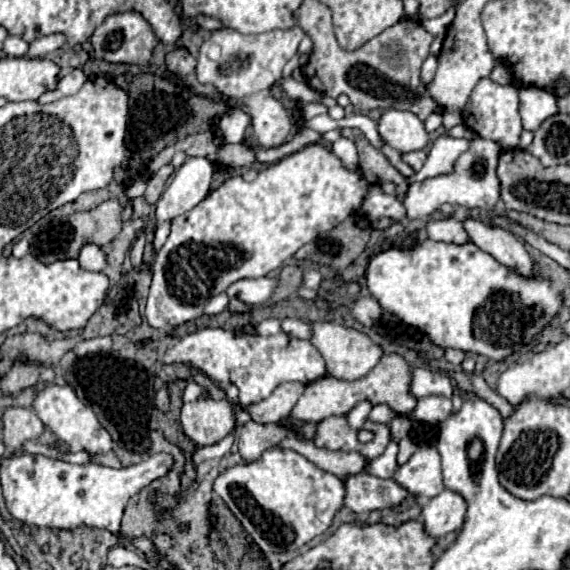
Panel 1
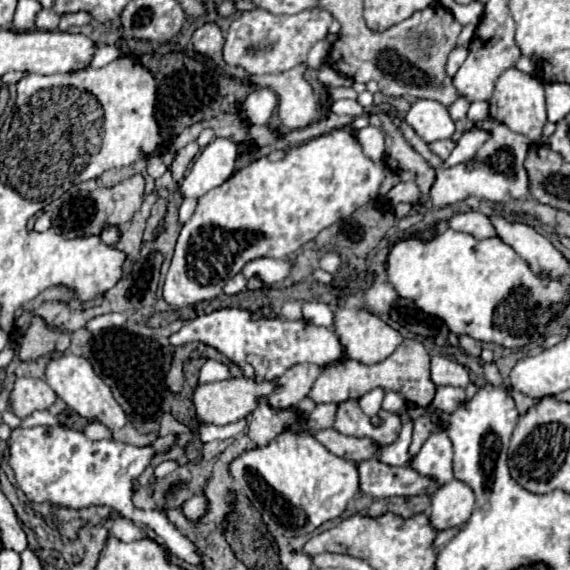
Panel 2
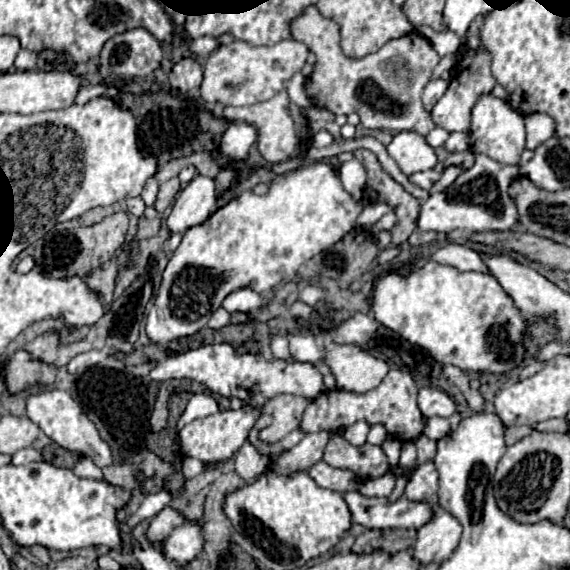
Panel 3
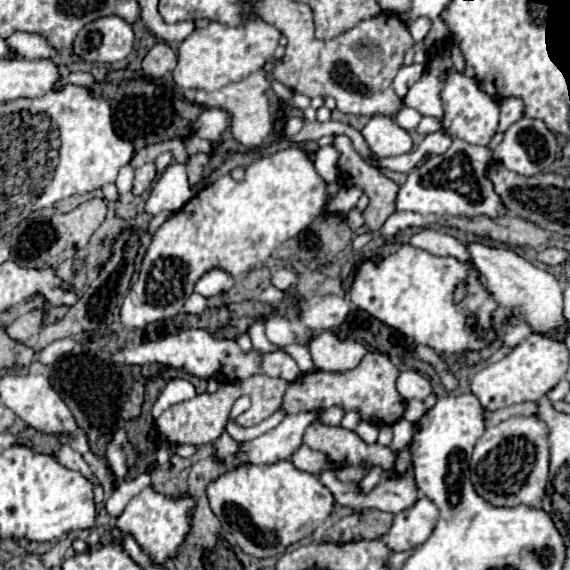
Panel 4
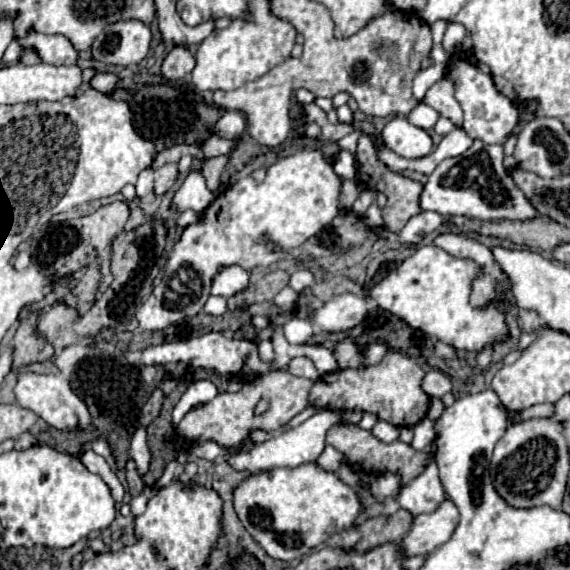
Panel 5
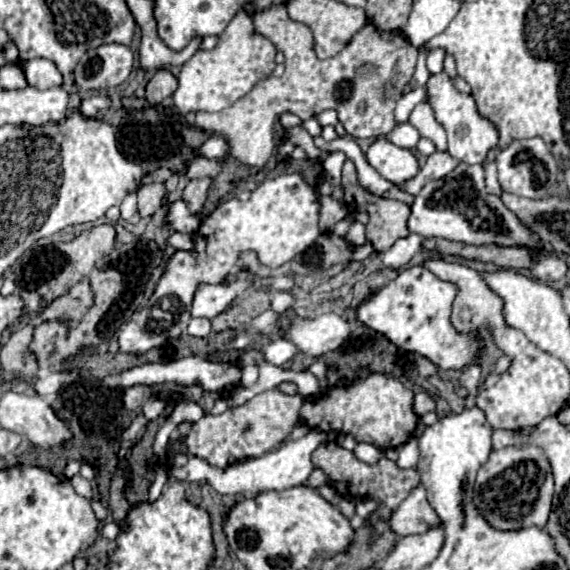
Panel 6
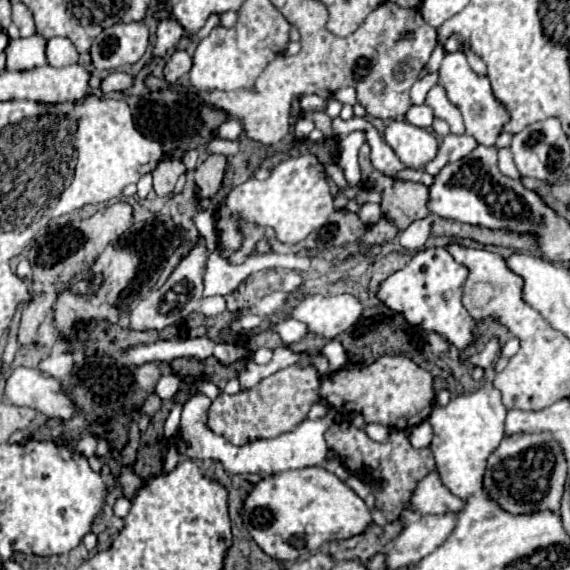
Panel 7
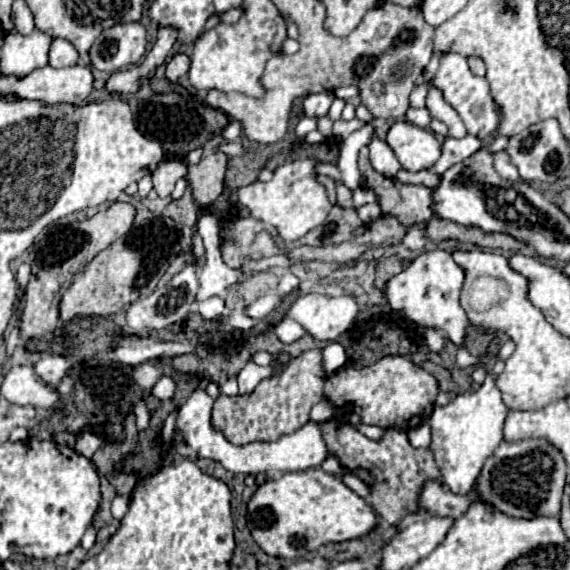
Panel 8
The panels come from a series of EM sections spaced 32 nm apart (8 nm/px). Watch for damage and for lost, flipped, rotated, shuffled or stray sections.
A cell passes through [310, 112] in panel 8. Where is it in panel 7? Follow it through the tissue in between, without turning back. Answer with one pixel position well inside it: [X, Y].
[309, 102]

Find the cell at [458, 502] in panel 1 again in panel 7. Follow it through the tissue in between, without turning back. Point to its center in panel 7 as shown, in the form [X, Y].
[423, 533]

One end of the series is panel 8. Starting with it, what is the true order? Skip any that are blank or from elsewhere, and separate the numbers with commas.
8, 7, 6, 5, 4, 3, 2, 1

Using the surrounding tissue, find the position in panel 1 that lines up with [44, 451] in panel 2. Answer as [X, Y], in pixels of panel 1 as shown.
[32, 479]

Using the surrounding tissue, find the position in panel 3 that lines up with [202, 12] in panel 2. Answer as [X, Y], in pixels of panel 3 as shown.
[180, 47]

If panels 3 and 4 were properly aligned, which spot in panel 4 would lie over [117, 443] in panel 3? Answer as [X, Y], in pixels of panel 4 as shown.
[94, 429]

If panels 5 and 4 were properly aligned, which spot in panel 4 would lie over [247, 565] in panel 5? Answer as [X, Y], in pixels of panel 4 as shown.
[224, 564]

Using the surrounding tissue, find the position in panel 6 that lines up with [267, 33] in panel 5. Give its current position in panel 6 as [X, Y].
[250, 54]

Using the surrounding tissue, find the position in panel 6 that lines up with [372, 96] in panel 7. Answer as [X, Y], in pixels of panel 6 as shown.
[355, 117]

